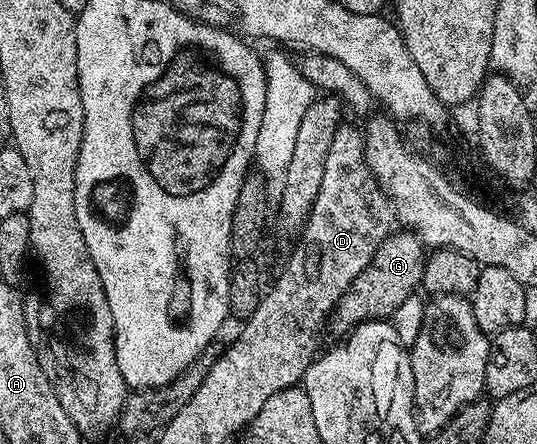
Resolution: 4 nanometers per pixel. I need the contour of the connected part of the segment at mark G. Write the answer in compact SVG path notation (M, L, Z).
M407 229L393 230L374 253L372 264L354 277L350 289L346 289L338 305L332 309L330 327L348 333L360 323L391 320L398 305L402 305L406 297L417 294L423 284L425 258L425 245L415 233Z

